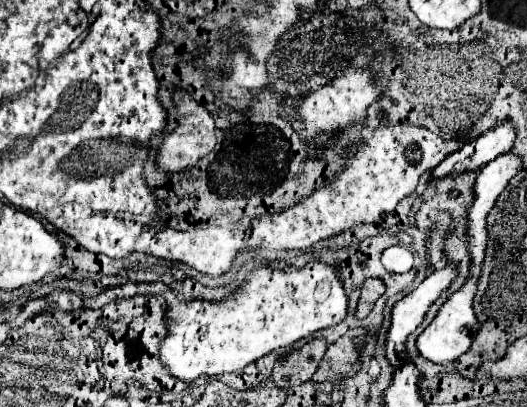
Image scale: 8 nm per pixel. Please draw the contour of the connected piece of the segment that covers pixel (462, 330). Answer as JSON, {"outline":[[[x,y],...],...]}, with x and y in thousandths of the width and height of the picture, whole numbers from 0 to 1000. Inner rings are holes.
{"outline":[[[888,688],[873,717],[865,717],[861,727],[850,732],[850,742],[835,757],[831,776],[824,781],[824,791],[797,821],[797,830],[789,835],[789,850],[797,860],[797,870],[805,880],[812,880],[816,889],[827,894],[854,894],[865,880],[873,880],[873,870],[884,870],[896,850],[896,821],[903,821],[903,811],[911,811],[911,786],[903,781],[903,767],[896,757],[899,742],[899,722],[903,722],[903,688]]]}

